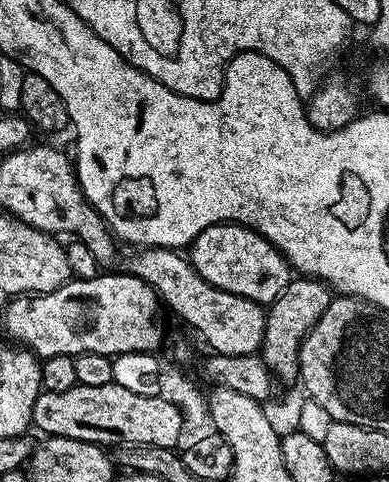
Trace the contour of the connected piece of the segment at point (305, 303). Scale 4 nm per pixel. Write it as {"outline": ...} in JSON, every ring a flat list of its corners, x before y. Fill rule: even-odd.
{"outline":[[317,277,291,278,288,289,276,297,276,301,269,304,266,311,266,328,262,338,260,354,268,369,279,380,299,378,298,354,307,333,320,321,324,309,328,309,332,298,332,291,327,284]]}

